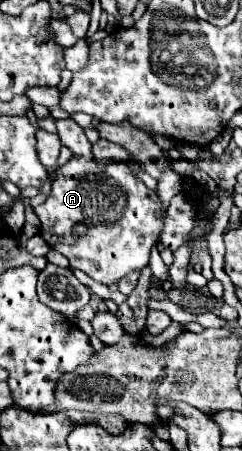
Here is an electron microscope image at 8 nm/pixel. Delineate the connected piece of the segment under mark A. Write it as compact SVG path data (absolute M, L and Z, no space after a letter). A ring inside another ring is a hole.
M57 120L57 134L63 146L73 152L73 158L59 168L49 198L35 208L41 220L39 234L49 248L61 252L73 268L83 270L105 286L117 284L127 272L141 270L149 262L151 246L163 228L163 220L157 220L161 204L155 190L147 188L125 162L97 166L83 128L73 120ZM77 222L87 226L85 236L73 234L73 224Z

